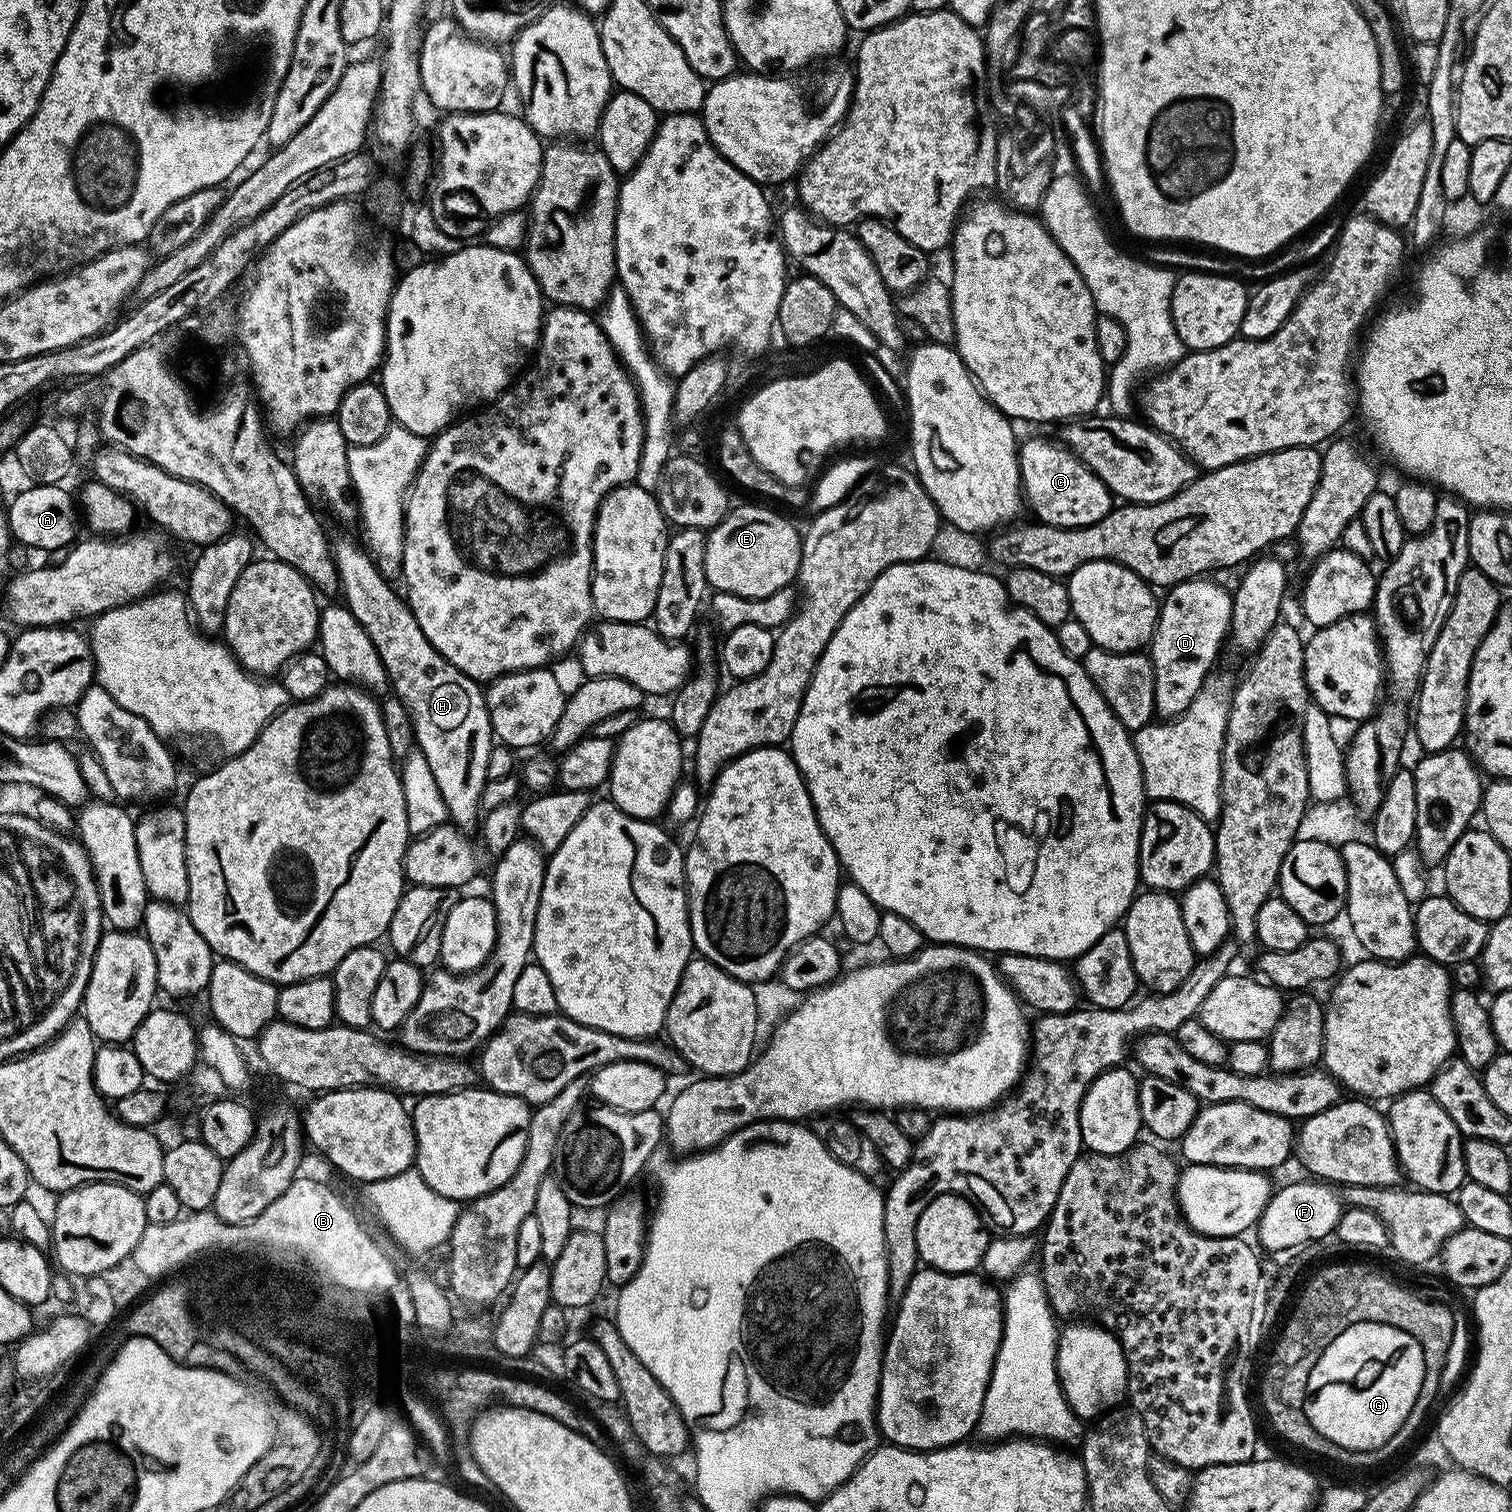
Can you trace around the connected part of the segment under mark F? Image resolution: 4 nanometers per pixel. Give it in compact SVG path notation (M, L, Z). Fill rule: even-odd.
M1312 1178L1304 1179L1308 1180L1301 1184L1288 1184L1285 1188L1277 1187L1268 1199L1268 1205L1260 1216L1258 1225L1261 1244L1259 1247L1265 1253L1284 1252L1287 1248L1299 1250L1308 1241L1328 1240L1335 1233L1342 1211L1341 1193L1331 1183L1317 1182Z

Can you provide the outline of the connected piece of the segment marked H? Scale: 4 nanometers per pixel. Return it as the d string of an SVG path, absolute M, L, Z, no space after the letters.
M340 536L331 541L332 560L336 563L338 584L342 592L344 588L343 603L352 611L354 618L362 622L366 634L370 634L370 642L374 642L382 658L394 695L401 700L411 720L415 747L429 763L434 782L438 782L438 791L442 793L442 802L446 802L449 821L458 828L472 830L475 824L477 827L482 816L480 799L484 785L489 781L486 761L490 758L494 743L492 723L488 717L488 703L484 700L485 689L477 681L458 671L445 656L438 654L438 650L434 650L426 634L422 634L405 597L401 593L399 596L392 589L393 585L382 575L375 559L365 551L361 541L357 540Z

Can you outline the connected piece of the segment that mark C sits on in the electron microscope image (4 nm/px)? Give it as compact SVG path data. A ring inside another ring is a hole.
M1036 436L1019 445L1020 487L1024 493L1027 507L1037 521L1059 528L1081 528L1090 526L1111 512L1114 497L1078 457L1065 448L1063 443L1043 440Z

